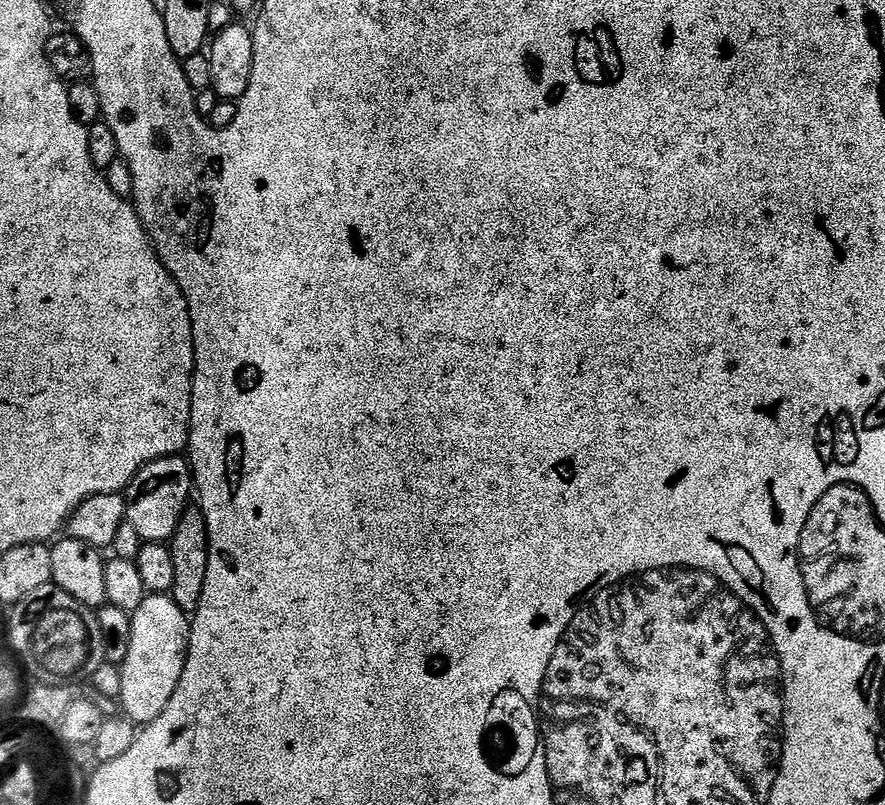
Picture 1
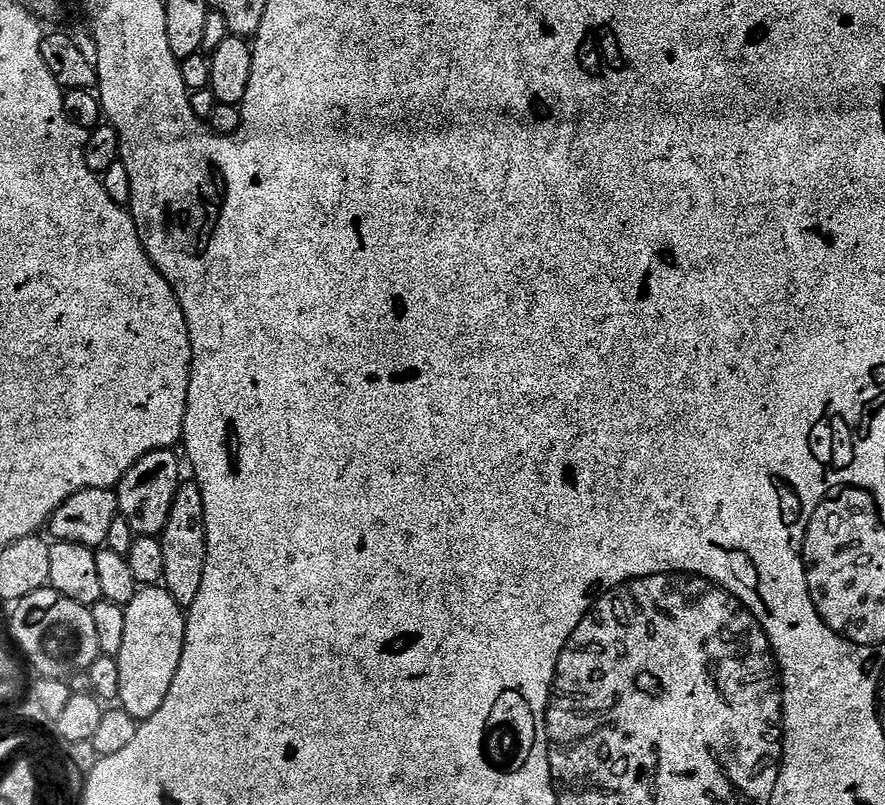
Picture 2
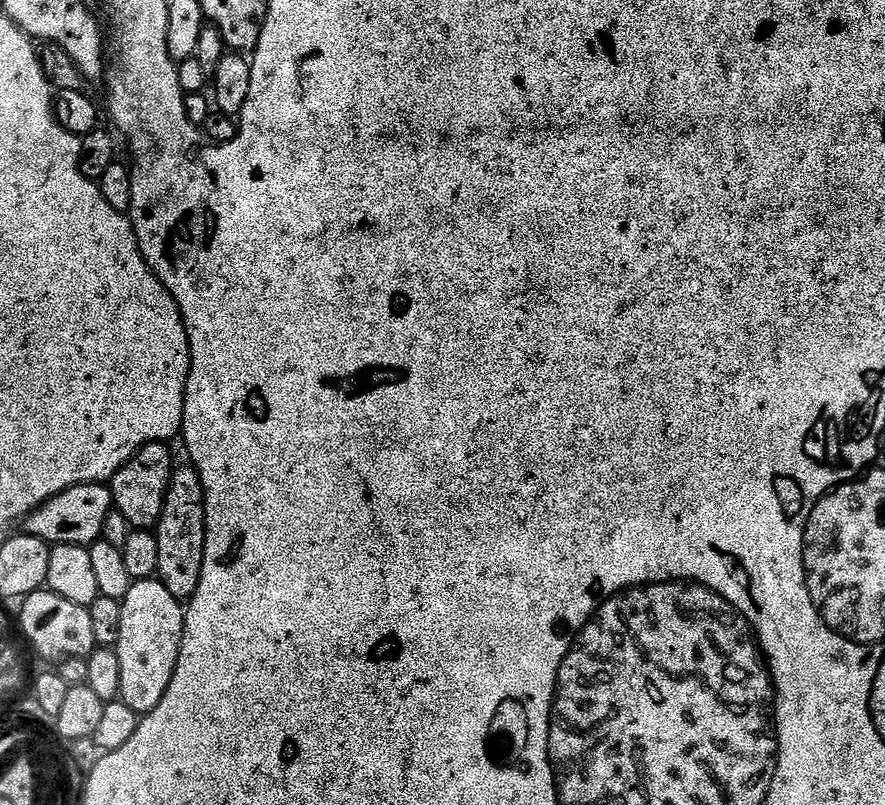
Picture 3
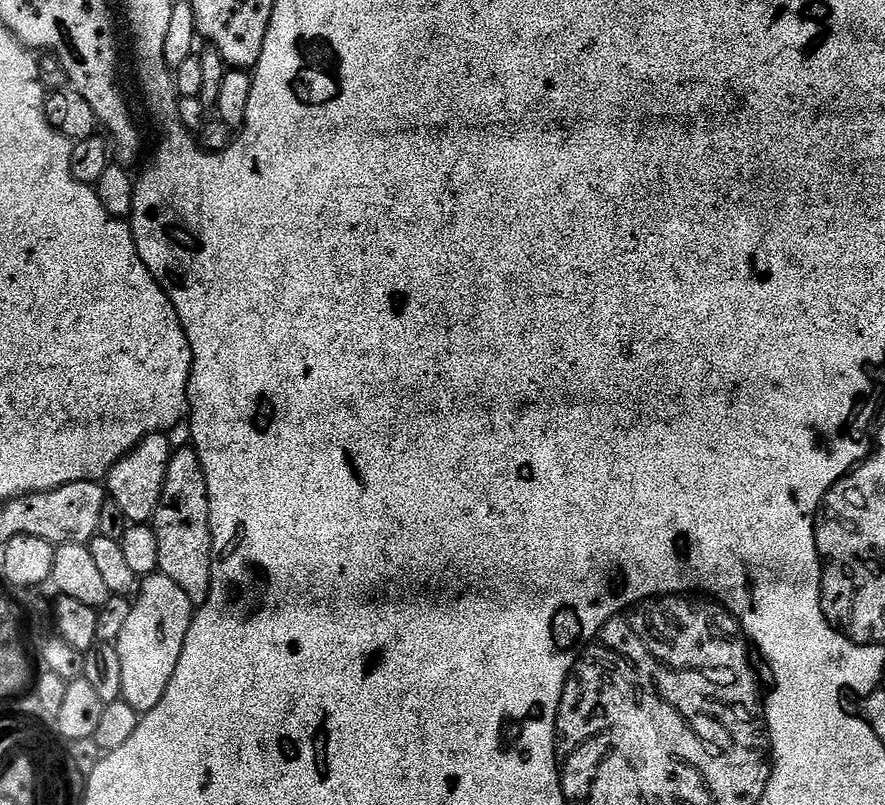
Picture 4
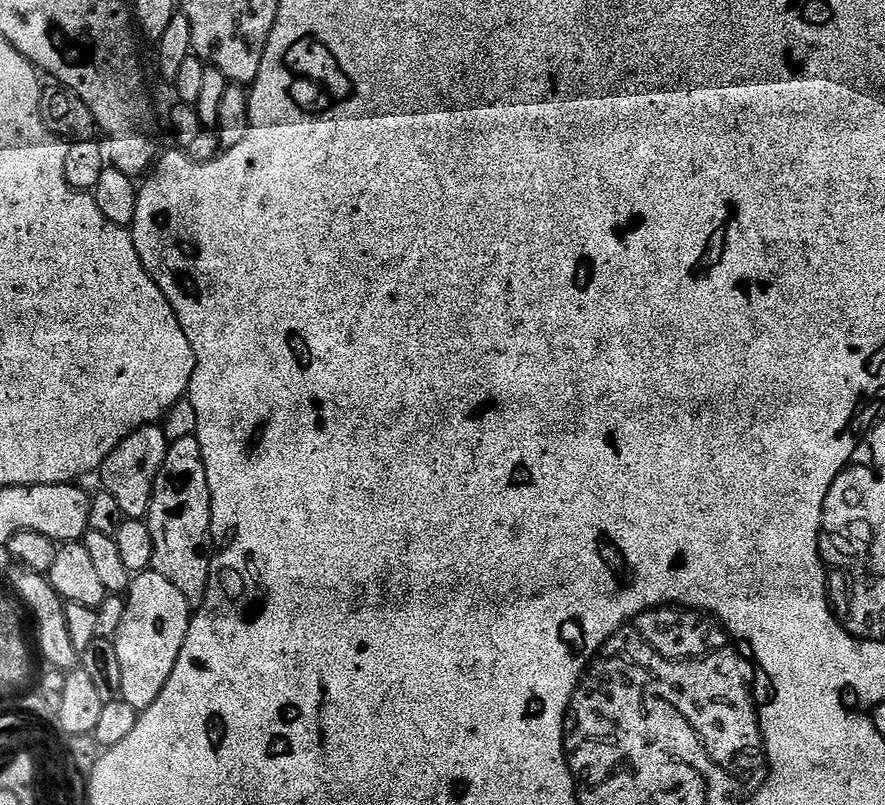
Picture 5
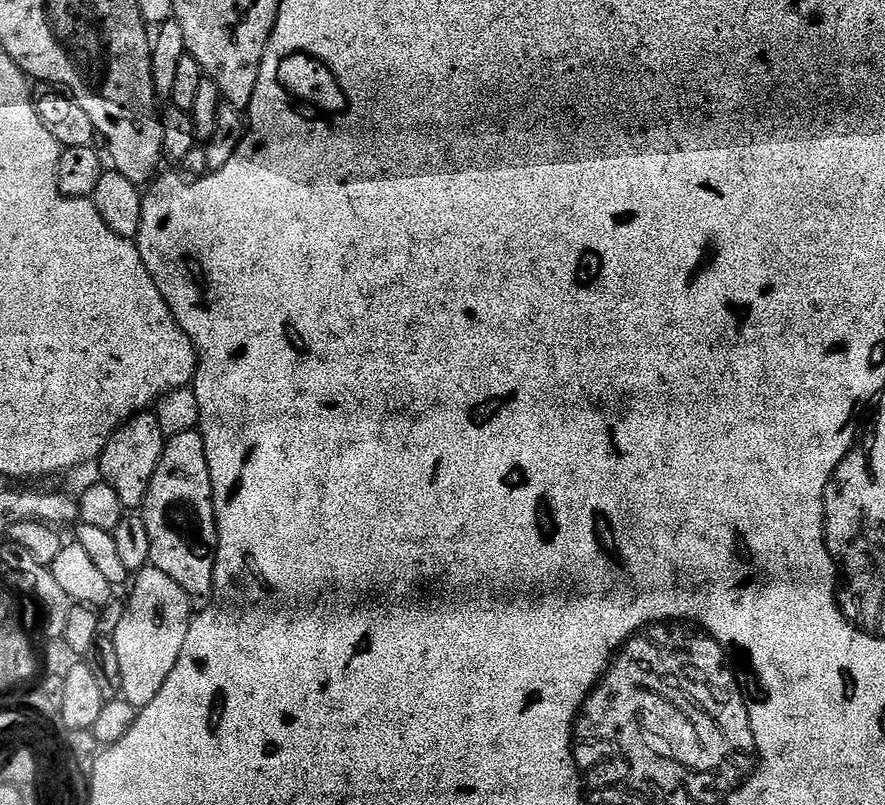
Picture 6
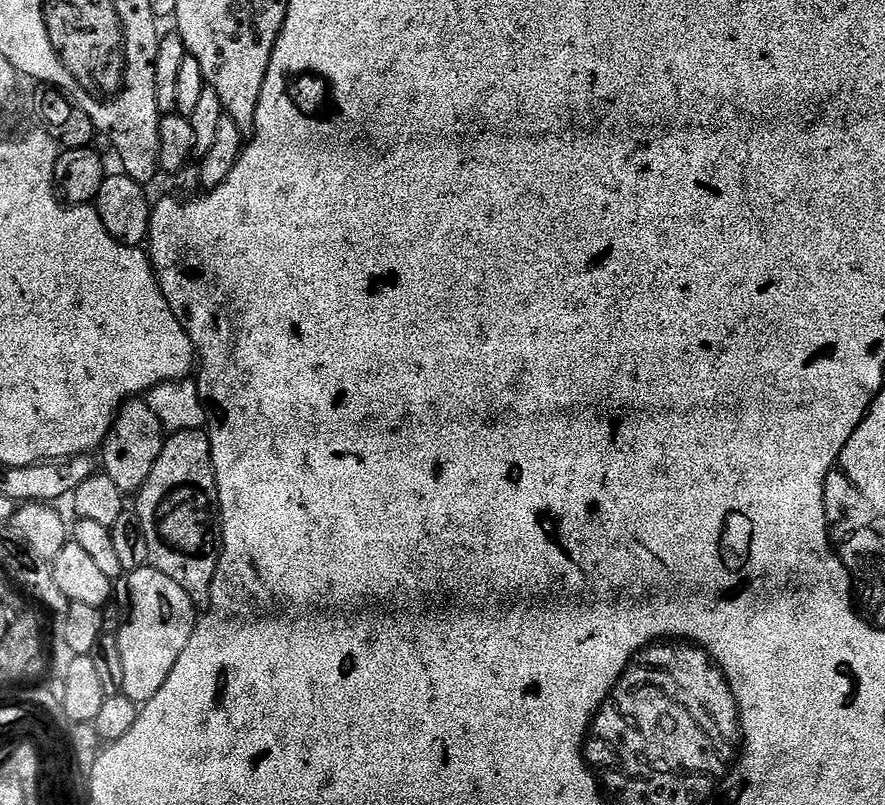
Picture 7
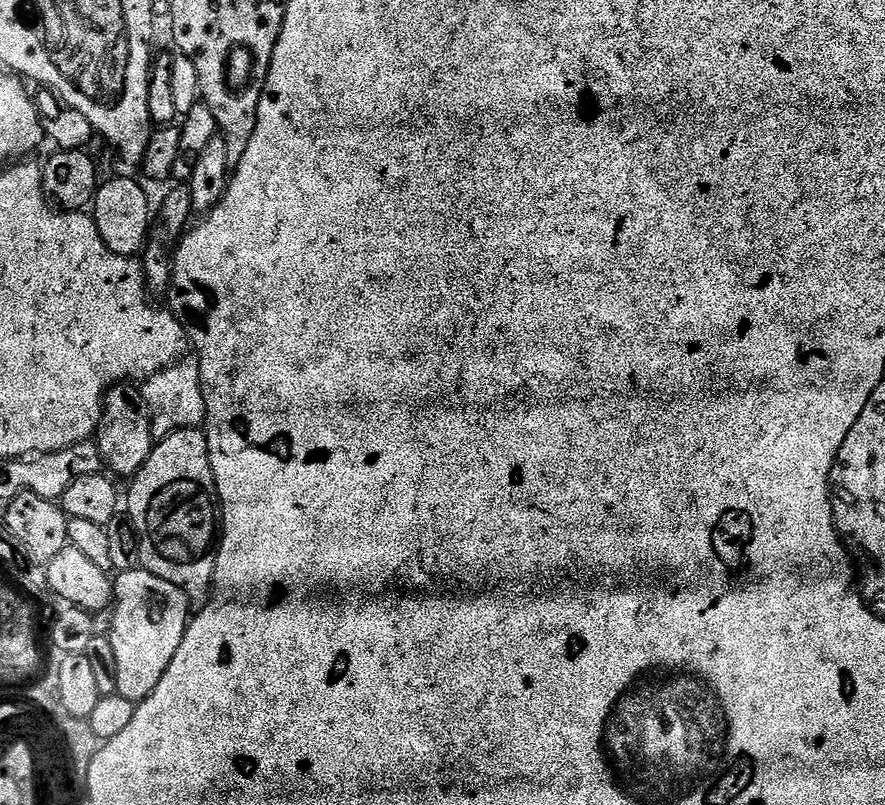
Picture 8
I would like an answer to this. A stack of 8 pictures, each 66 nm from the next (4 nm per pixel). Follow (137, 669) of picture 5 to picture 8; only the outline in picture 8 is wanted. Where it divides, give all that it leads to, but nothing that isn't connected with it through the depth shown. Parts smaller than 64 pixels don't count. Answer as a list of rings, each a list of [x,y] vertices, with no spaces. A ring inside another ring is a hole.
[[[144,567],[119,573],[114,580],[114,613],[110,639],[118,661],[116,690],[122,698],[145,700],[170,666],[190,623],[188,596],[178,586],[147,572]]]

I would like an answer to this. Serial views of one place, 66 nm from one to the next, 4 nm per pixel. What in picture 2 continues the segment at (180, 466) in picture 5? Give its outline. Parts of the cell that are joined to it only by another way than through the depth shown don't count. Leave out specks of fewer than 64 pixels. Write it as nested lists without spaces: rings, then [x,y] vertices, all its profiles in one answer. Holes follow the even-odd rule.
[[[194,482],[181,483],[159,541],[166,565],[163,587],[181,606],[192,604],[198,598],[198,590],[202,590],[202,574],[206,570],[206,514],[200,487]]]

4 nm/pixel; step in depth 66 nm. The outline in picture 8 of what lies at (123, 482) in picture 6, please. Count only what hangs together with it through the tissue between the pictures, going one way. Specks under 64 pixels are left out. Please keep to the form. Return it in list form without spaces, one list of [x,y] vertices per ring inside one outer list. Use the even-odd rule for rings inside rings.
[[[135,383],[118,384],[105,394],[104,418],[96,430],[94,442],[100,447],[103,463],[107,467],[109,464],[117,477],[131,478],[138,470],[144,468],[144,463],[150,458],[154,447],[152,420],[150,407]]]

